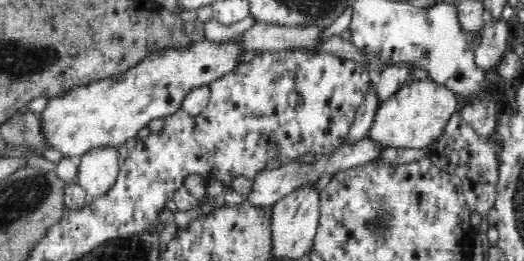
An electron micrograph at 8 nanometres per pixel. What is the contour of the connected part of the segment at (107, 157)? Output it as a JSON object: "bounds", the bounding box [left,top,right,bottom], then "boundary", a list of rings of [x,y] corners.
{"bounds":[76,146,119,199],"boundary":[[[107,146],[85,152],[76,160],[79,169],[79,186],[89,199],[103,196],[115,184],[119,172],[119,151]]]}

